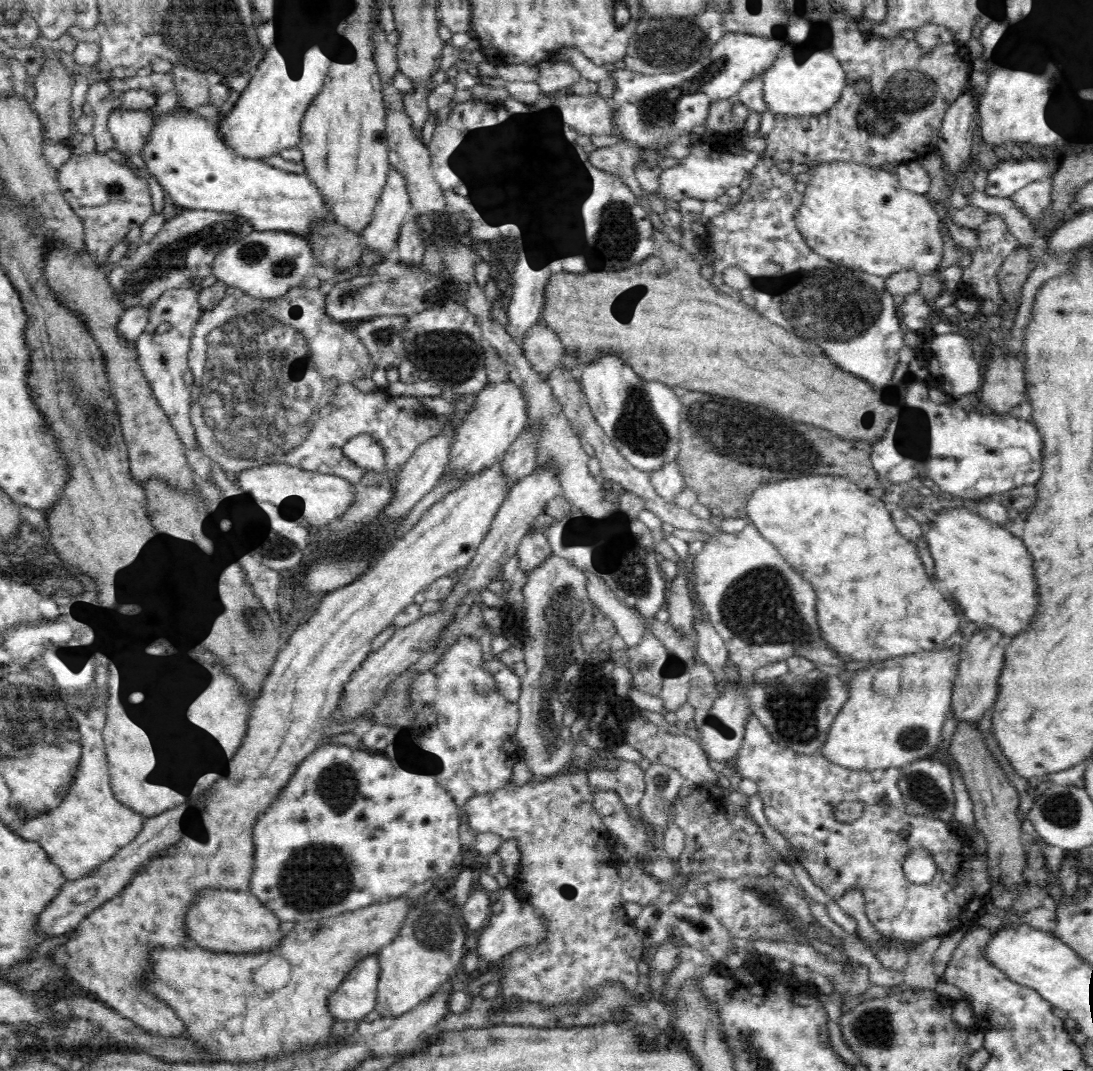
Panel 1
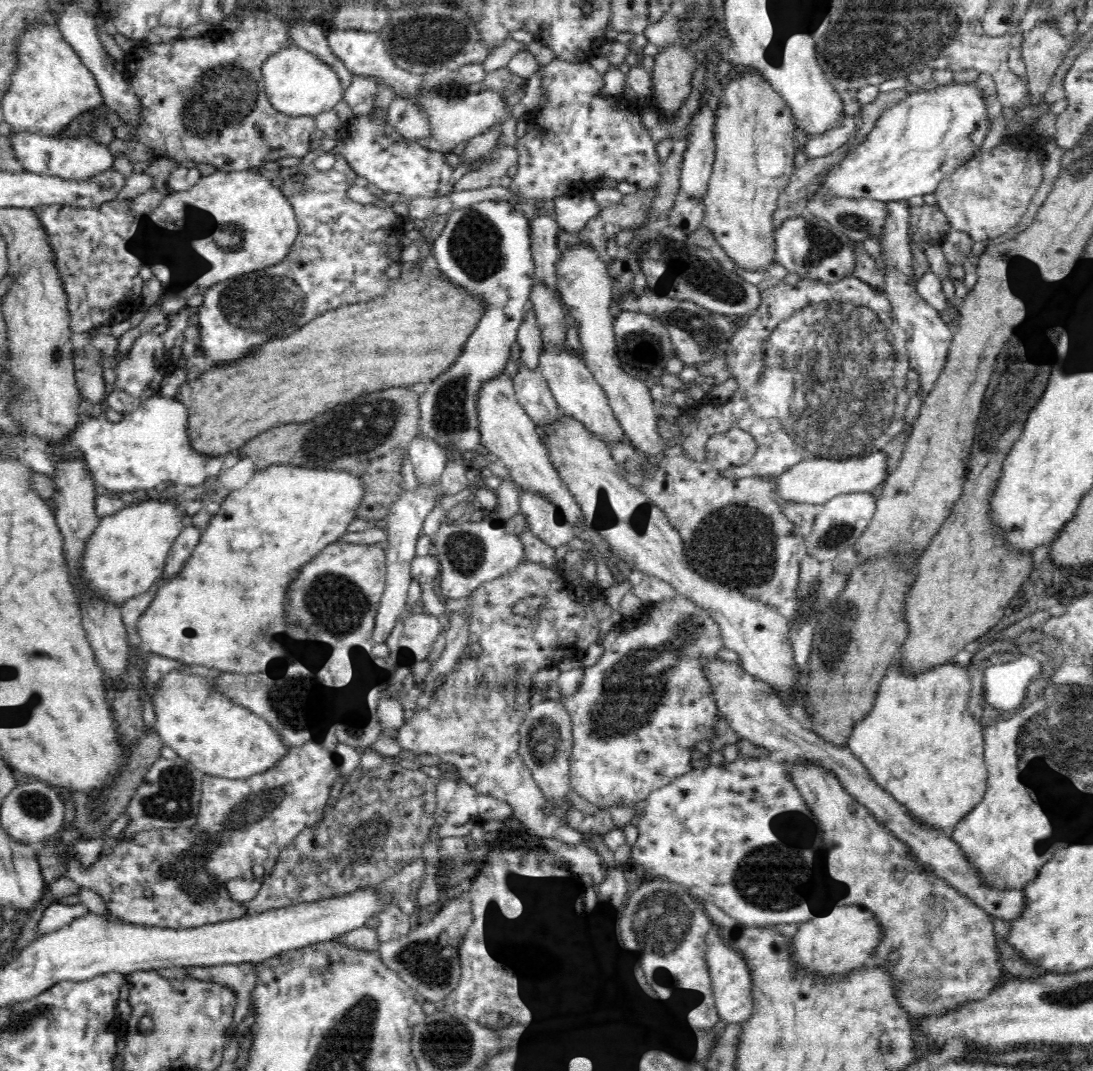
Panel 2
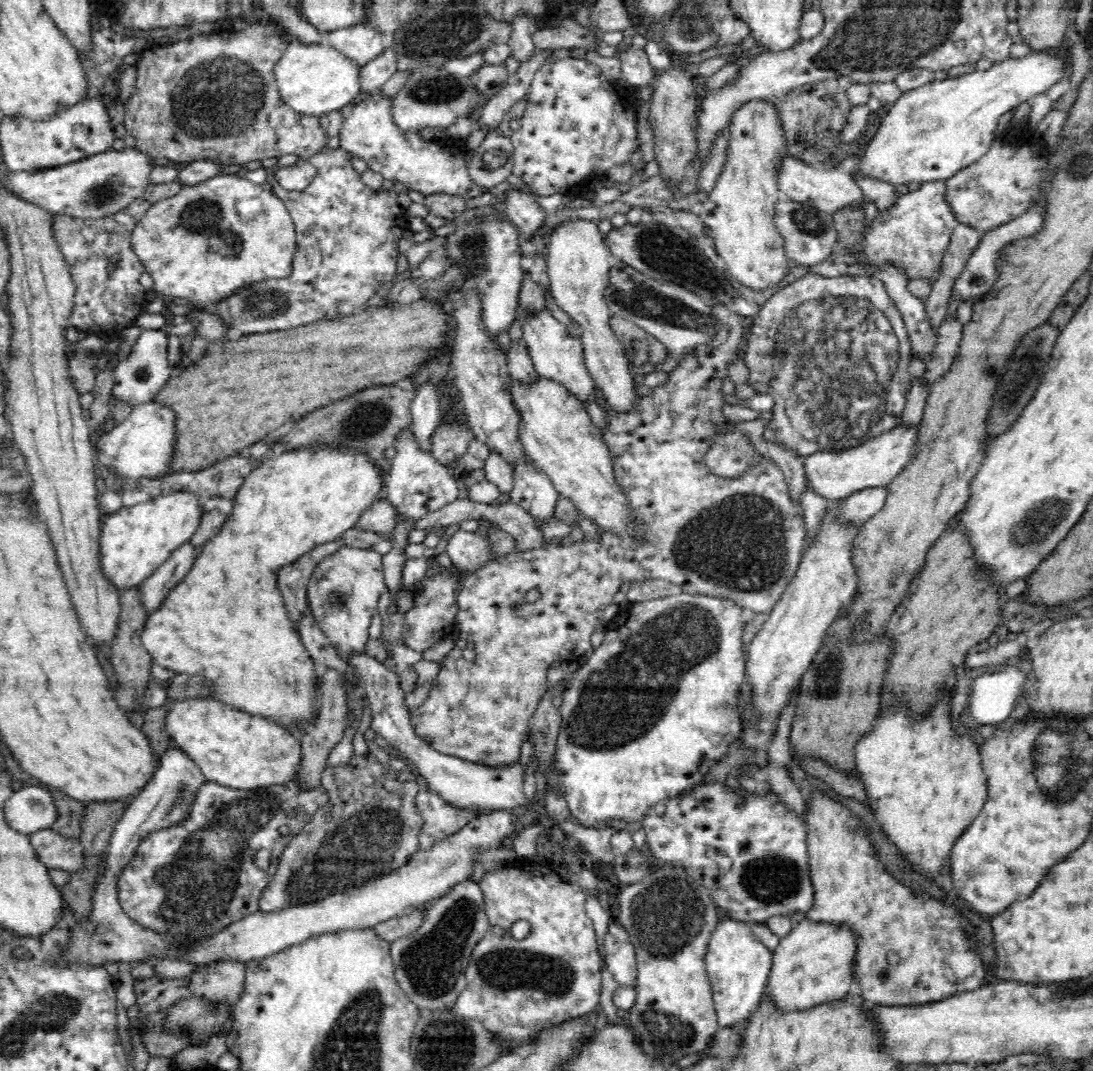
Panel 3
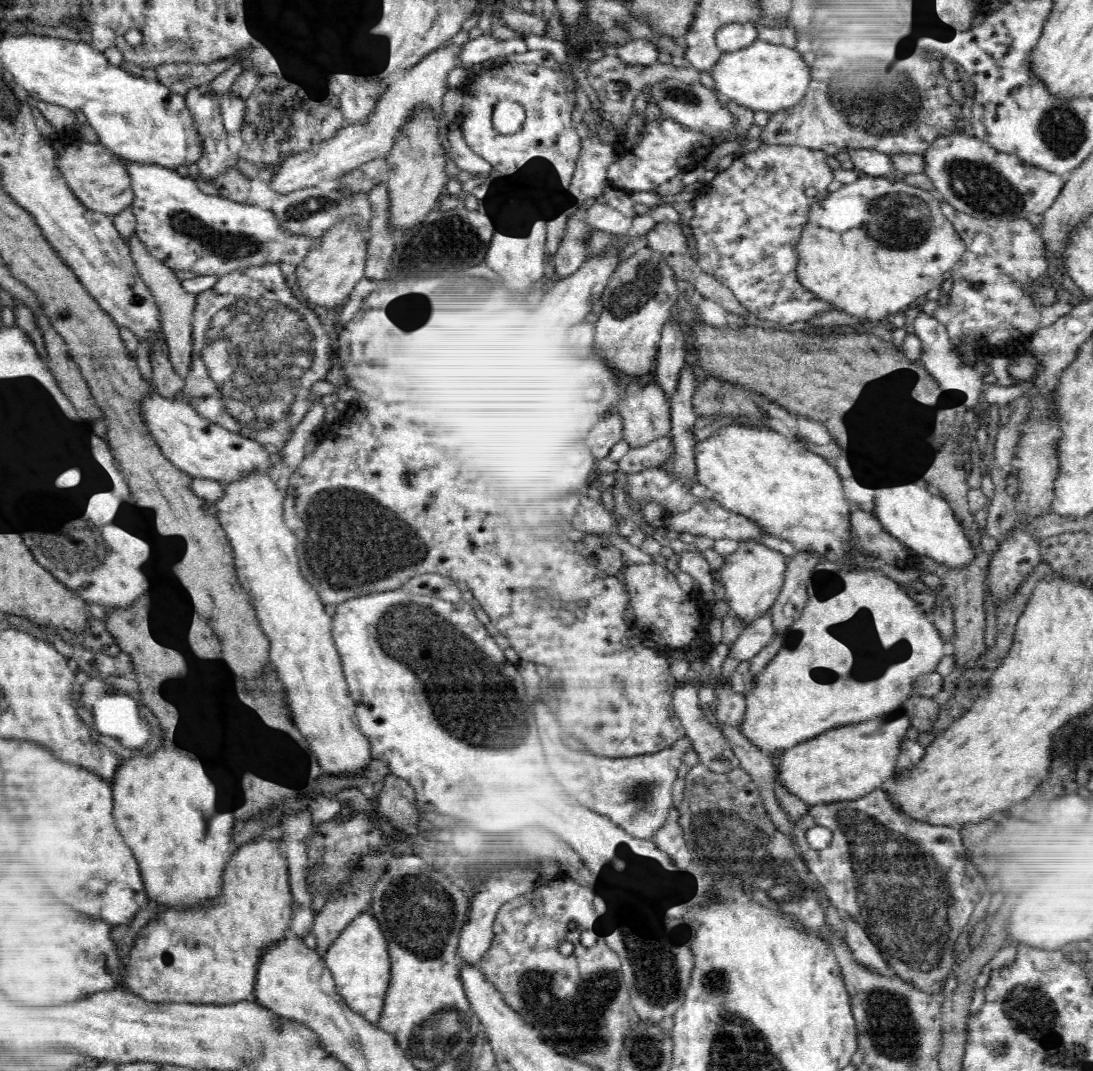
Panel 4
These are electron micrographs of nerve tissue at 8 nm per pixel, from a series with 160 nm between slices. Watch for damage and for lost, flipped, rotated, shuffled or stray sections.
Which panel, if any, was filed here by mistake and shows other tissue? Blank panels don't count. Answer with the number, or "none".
none

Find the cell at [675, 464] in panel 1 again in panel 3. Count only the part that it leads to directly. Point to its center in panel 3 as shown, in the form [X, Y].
[424, 418]

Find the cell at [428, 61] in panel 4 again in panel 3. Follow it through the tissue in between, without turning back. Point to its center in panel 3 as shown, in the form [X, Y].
[831, 190]

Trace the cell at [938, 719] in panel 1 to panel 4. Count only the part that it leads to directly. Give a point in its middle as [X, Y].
[848, 762]

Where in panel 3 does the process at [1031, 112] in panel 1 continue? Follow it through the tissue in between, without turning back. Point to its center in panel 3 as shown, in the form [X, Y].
[36, 73]

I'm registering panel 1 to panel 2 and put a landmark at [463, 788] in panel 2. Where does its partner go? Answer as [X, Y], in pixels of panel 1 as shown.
[629, 788]

